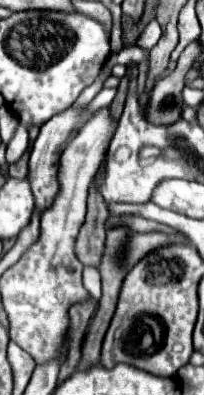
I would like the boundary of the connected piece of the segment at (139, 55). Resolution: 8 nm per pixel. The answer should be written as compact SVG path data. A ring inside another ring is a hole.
M132 45L129 47L123 47L123 49L117 54L111 54L104 66L104 73L111 71L114 65L122 64L128 65L131 62L136 64L141 63L148 58L148 51L138 47L137 45Z

